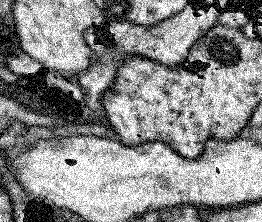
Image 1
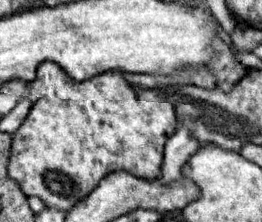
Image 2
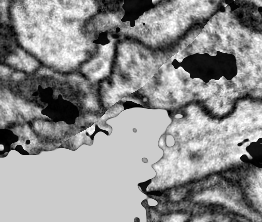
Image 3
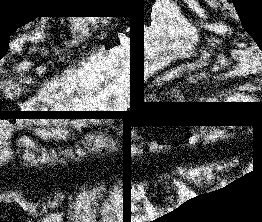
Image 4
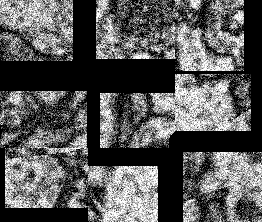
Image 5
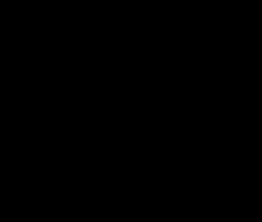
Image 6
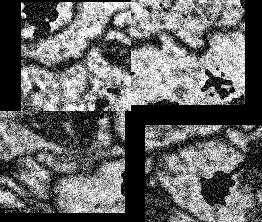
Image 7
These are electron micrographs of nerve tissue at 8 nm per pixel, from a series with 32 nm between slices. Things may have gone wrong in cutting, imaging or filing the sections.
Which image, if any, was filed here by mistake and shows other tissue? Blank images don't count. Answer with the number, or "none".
5

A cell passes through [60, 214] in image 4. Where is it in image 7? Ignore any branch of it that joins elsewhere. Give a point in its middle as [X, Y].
[126, 18]

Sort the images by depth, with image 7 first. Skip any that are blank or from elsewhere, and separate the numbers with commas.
7, 3, 2, 1, 4

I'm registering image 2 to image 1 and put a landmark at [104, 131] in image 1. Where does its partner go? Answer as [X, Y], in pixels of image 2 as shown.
[142, 80]

